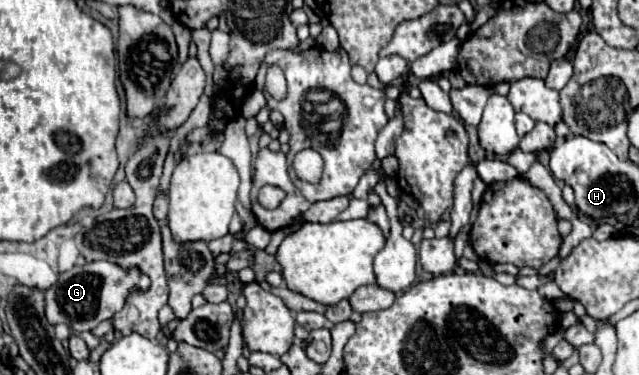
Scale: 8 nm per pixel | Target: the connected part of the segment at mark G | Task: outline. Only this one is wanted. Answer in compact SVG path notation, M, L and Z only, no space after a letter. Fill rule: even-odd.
M99 260L85 266L75 266L59 274L59 280L45 292L45 316L49 324L67 324L75 332L95 328L99 322L109 320L119 308L123 308L127 292L133 286L147 288L149 280L139 270L123 270L111 262Z

